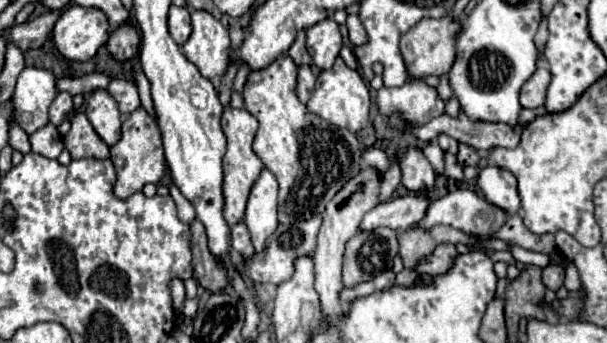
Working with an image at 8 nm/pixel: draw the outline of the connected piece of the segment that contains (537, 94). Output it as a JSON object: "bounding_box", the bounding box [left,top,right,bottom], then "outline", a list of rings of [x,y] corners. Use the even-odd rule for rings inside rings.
{"bounding_box":[520,60,550,108],"outline":[[[539,60],[537,62],[536,72],[522,86],[522,92],[520,92],[520,104],[524,108],[538,108],[538,106],[544,104],[546,90],[548,90],[548,84],[550,84],[549,69],[546,61]]]}

